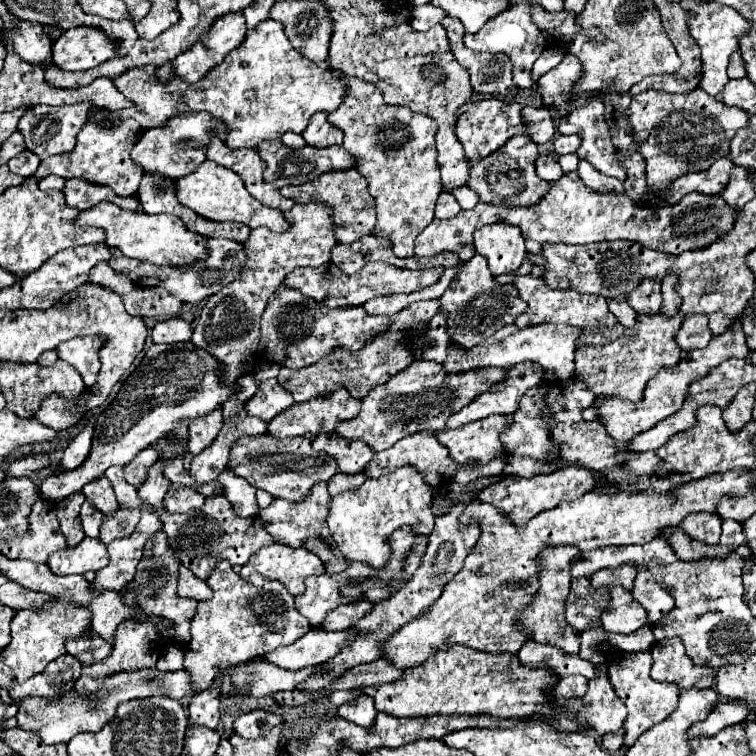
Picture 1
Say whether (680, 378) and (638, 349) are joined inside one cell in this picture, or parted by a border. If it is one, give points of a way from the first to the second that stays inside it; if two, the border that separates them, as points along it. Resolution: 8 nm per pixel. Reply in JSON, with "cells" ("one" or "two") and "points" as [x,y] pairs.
{"cells":"two","points":[[612,398],[624,399],[628,402],[639,402],[643,398],[647,381],[663,369],[677,368],[680,360],[683,360],[685,353]]}

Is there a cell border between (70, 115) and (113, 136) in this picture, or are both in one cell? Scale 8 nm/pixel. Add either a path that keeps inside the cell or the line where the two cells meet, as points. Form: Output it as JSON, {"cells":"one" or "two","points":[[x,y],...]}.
{"cells":"two","points":[[40,160],[48,159],[53,155],[71,152],[77,144],[78,134],[91,117]]}

